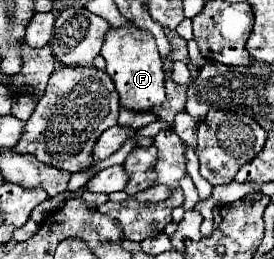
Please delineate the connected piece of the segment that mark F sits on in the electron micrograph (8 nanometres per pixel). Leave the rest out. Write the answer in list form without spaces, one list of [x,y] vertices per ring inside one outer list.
[[[133,25],[111,29],[105,37],[101,55],[107,61],[105,71],[115,83],[115,89],[121,99],[121,107],[137,113],[147,113],[155,105],[161,105],[165,101],[163,61],[157,53],[157,45],[153,43],[153,35],[145,35],[145,31],[137,31],[137,27]]]

